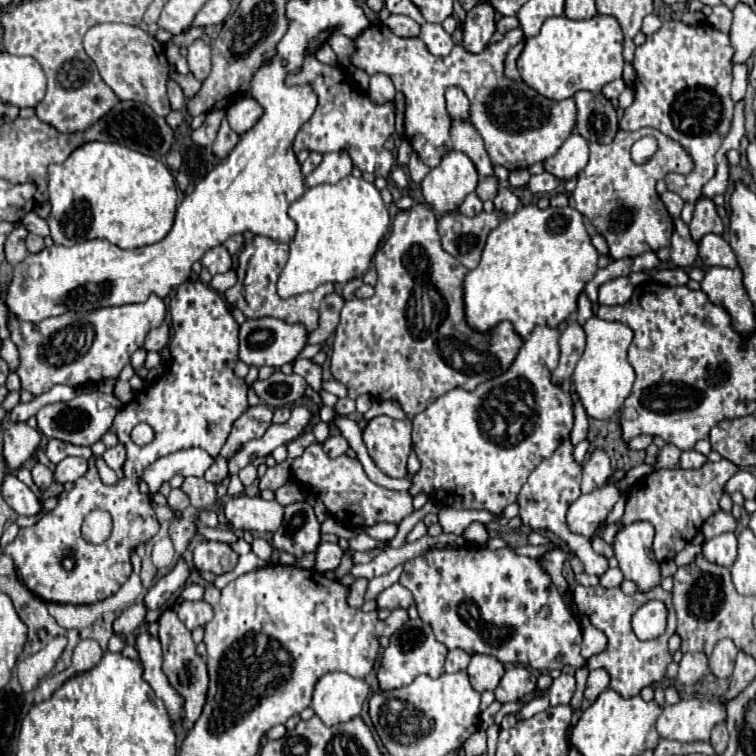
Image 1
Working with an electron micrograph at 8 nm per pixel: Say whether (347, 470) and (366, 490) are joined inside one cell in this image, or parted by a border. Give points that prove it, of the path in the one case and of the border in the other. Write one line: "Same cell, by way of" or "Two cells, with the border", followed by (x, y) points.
Same cell, by way of (360, 478)

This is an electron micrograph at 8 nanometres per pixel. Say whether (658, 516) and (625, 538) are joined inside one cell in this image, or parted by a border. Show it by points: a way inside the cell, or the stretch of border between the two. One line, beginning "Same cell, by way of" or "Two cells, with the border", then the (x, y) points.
Two cells, with the border (611, 544), (613, 544), (614, 537), (621, 529), (621, 526), (629, 525), (636, 521), (649, 521), (655, 529), (653, 540), (655, 558), (661, 564)

